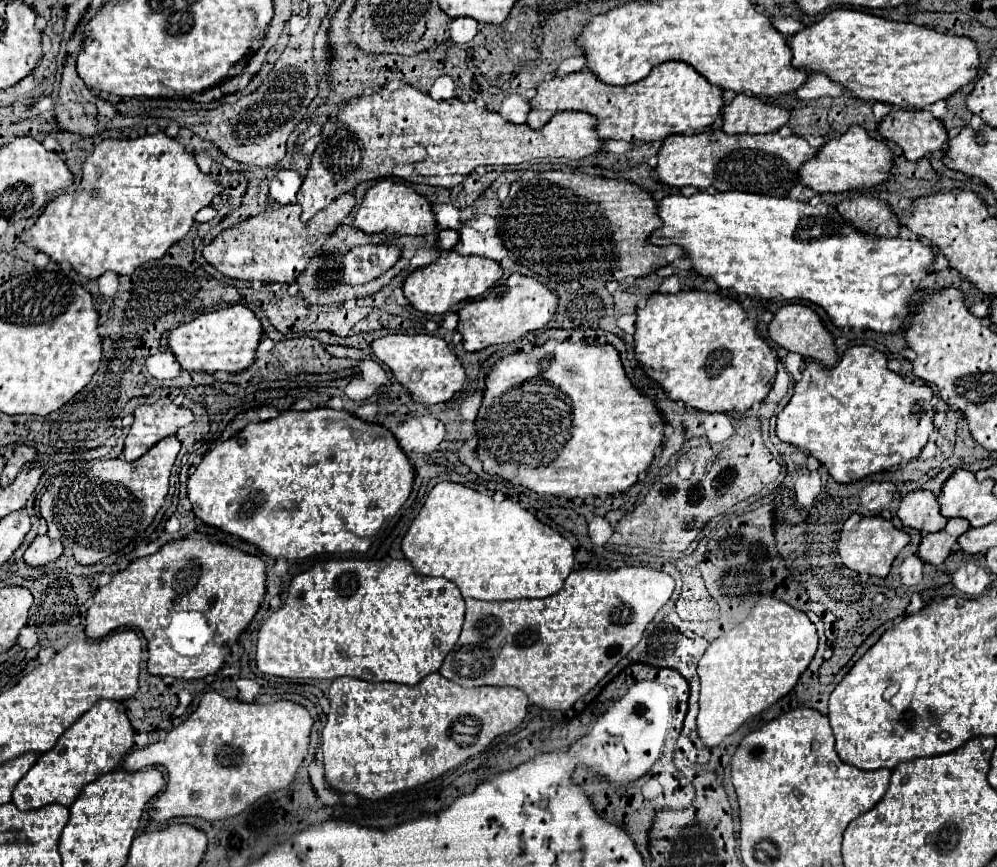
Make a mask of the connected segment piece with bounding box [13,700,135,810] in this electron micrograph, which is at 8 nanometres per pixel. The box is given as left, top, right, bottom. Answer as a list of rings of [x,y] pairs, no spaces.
[[[99,700],[69,730],[65,730],[53,750],[39,756],[35,766],[15,786],[13,804],[19,810],[39,810],[47,804],[63,804],[69,808],[85,784],[111,772],[129,754],[135,744],[133,734],[135,730],[129,724],[125,706],[115,700]]]

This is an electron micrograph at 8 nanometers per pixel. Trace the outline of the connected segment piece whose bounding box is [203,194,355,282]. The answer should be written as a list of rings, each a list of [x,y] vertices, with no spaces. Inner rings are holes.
[[[353,194],[339,196],[323,212],[313,216],[309,222],[299,220],[299,204],[287,204],[271,208],[245,220],[243,224],[221,232],[205,250],[203,258],[217,268],[227,278],[237,280],[259,280],[259,282],[293,282],[315,256],[315,252],[325,244],[325,240],[335,232],[341,220],[351,214],[355,206]]]

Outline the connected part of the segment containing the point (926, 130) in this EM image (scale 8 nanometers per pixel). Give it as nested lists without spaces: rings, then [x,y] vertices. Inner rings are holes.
[[[893,108],[877,126],[881,138],[899,144],[905,158],[921,160],[925,154],[943,150],[947,142],[945,126],[929,110]]]

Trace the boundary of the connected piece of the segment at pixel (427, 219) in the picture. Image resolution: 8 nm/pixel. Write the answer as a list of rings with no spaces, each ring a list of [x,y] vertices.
[[[385,178],[379,180],[375,186],[371,186],[361,202],[361,208],[357,210],[353,218],[353,226],[367,234],[397,234],[397,236],[425,236],[435,230],[435,218],[431,204],[413,192],[413,188],[405,186],[397,178]]]

